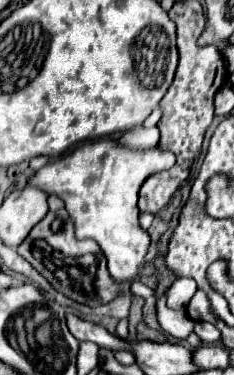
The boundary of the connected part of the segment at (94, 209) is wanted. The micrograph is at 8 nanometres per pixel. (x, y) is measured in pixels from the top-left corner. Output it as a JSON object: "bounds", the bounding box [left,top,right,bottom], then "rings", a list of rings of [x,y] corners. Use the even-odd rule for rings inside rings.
{"bounds":[28,140,174,280],"rings":[[[114,140],[86,142],[72,152],[48,162],[28,178],[28,186],[44,188],[64,200],[78,238],[96,240],[108,258],[108,270],[116,280],[136,280],[150,246],[150,236],[138,224],[138,190],[146,176],[174,166],[174,154],[160,150],[136,152]]]}

